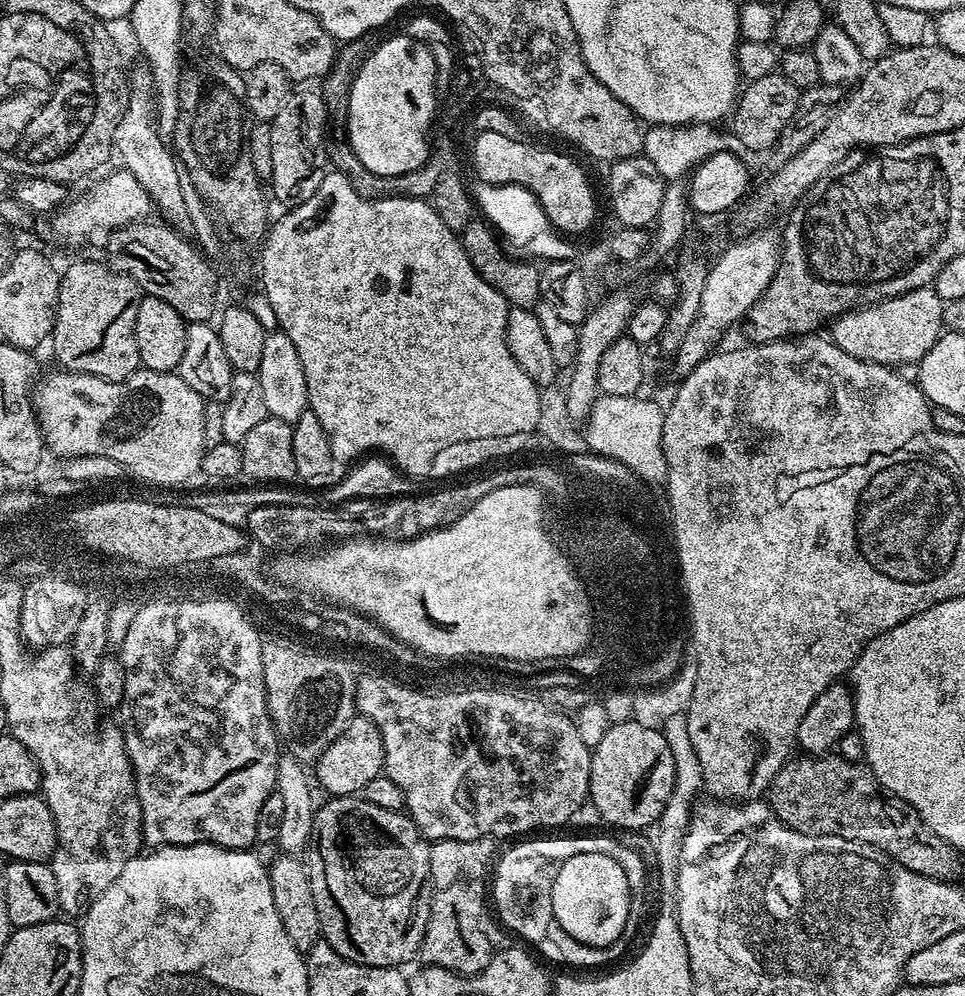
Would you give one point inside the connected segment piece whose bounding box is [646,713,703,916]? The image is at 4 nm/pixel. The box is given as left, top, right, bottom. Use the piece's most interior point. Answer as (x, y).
(665, 836)

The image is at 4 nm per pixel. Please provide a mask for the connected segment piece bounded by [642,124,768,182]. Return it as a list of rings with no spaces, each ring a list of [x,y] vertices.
[[[651,125],[644,132],[643,155],[650,162],[653,162],[654,168],[658,170],[661,177],[672,182],[672,180],[685,176],[700,164],[706,157],[718,153],[734,154],[736,158],[749,170],[756,170],[756,167],[767,163],[768,154],[766,150],[754,150],[752,147],[743,145],[742,140],[738,138],[735,132],[725,130],[720,132],[715,125]]]

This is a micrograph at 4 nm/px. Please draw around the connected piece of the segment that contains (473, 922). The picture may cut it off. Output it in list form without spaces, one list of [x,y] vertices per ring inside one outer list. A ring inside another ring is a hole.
[[[461,882],[432,896],[432,909],[428,915],[426,934],[418,953],[425,965],[445,967],[465,978],[475,977],[490,962],[494,945],[488,941],[484,929],[484,900],[475,892],[473,885]]]

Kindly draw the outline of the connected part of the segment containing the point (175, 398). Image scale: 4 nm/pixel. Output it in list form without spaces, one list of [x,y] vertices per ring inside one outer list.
[[[55,370],[49,376],[41,375],[32,393],[32,404],[36,408],[36,417],[40,420],[40,429],[44,435],[44,442],[49,453],[52,452],[59,458],[71,458],[74,456],[105,456],[114,462],[118,462],[129,473],[132,472],[140,480],[148,484],[188,484],[192,476],[199,468],[206,451],[204,444],[204,408],[206,401],[191,388],[187,382],[176,372],[149,372],[137,370],[124,380],[103,380],[97,376],[83,376],[80,372],[67,370]]]

